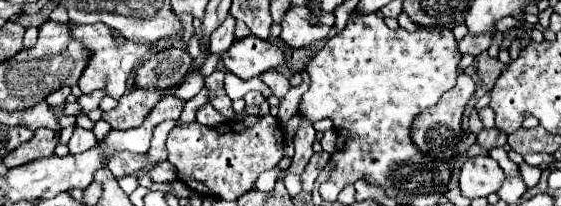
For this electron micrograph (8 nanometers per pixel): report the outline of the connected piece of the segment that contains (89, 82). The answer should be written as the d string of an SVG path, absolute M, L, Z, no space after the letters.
M69 24L69 32L71 38L81 42L91 54L87 56L87 66L79 78L79 88L87 94L93 90L105 90L111 98L121 98L127 90L127 80L131 76L131 72L141 66L141 62L147 58L147 54L153 50L153 42L133 42L127 40L123 44L117 42L113 30L107 24Z

